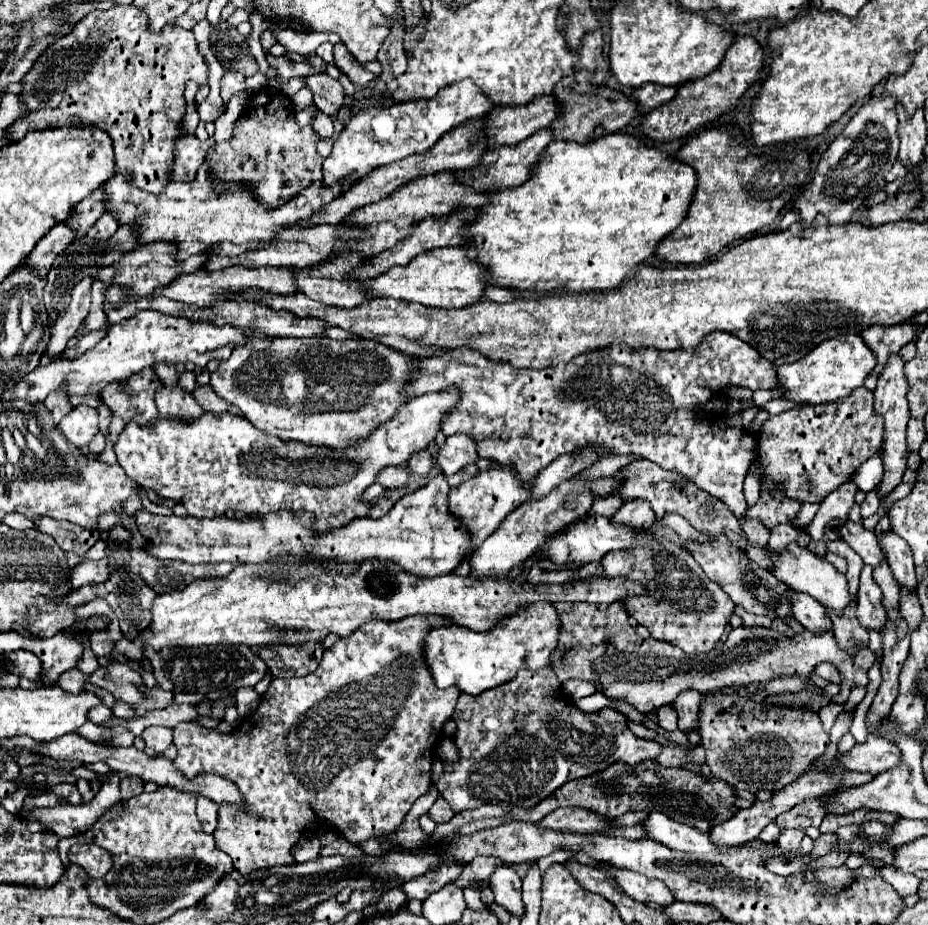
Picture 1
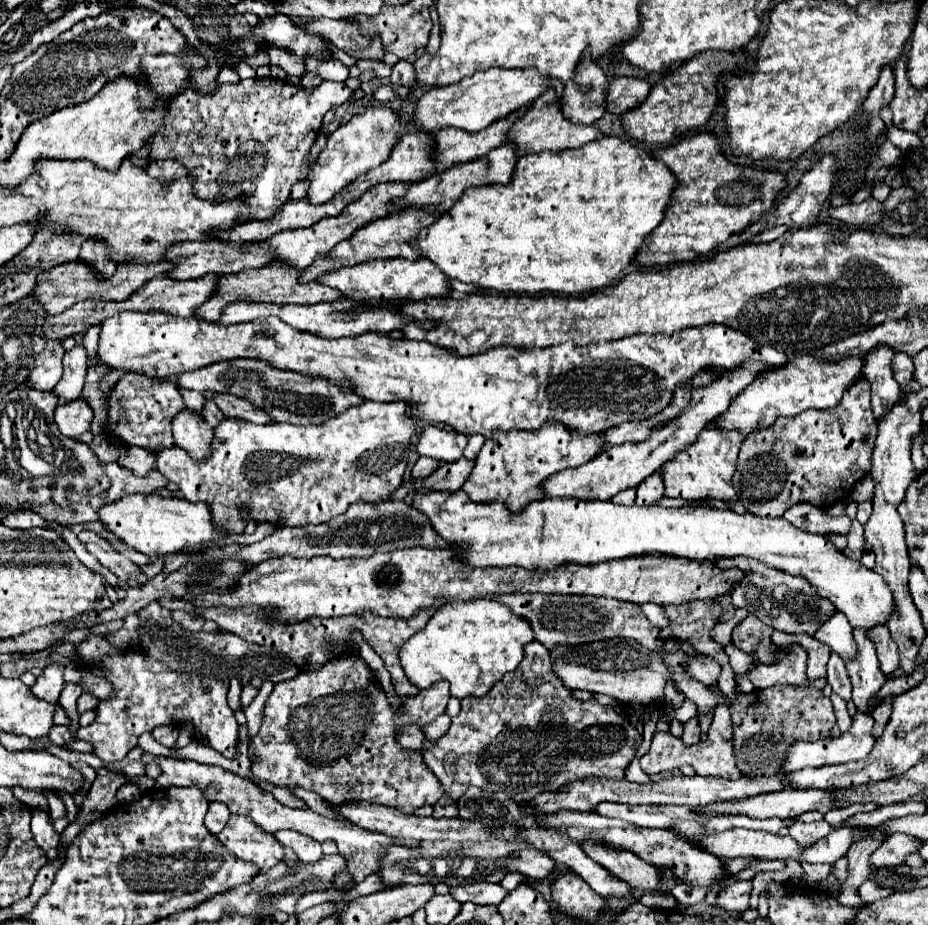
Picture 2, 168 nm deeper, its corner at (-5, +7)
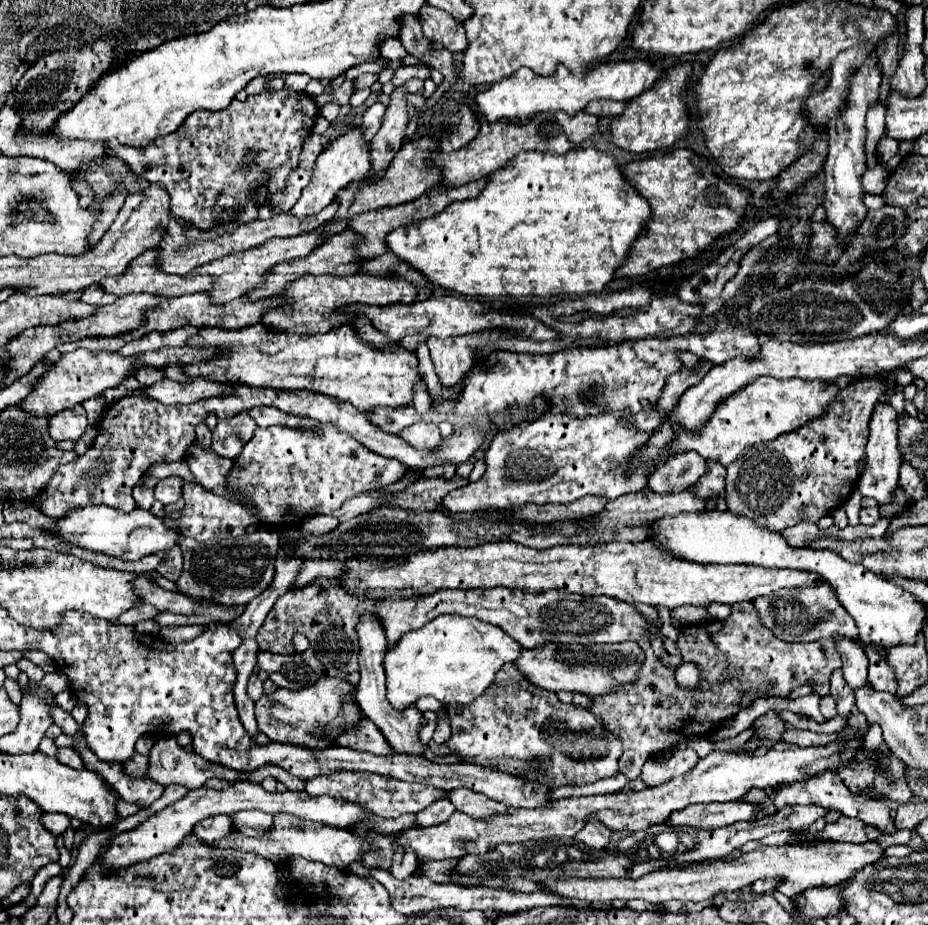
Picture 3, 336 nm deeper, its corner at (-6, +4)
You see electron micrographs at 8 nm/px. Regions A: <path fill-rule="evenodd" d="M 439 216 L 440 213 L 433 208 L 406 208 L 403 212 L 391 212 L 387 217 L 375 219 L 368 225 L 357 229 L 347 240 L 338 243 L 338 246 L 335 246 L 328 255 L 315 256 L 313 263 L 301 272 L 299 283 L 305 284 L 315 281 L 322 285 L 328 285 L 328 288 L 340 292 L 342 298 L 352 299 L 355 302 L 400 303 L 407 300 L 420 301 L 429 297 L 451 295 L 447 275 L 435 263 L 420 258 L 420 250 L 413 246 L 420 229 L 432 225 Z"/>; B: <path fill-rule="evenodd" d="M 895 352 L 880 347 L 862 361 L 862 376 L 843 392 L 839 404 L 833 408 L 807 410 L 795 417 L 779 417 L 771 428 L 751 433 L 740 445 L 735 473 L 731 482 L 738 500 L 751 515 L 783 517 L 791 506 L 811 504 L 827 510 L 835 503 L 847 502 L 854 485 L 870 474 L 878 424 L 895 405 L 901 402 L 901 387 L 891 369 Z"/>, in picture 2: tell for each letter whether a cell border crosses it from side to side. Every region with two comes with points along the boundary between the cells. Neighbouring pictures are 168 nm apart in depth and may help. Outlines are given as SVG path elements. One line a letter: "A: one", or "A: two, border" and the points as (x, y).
A: two, border (419, 258), (378, 258), (358, 262), (351, 266), (328, 270), (318, 281)
B: two, border (863, 375), (870, 385), (869, 406), (872, 417), (877, 424)

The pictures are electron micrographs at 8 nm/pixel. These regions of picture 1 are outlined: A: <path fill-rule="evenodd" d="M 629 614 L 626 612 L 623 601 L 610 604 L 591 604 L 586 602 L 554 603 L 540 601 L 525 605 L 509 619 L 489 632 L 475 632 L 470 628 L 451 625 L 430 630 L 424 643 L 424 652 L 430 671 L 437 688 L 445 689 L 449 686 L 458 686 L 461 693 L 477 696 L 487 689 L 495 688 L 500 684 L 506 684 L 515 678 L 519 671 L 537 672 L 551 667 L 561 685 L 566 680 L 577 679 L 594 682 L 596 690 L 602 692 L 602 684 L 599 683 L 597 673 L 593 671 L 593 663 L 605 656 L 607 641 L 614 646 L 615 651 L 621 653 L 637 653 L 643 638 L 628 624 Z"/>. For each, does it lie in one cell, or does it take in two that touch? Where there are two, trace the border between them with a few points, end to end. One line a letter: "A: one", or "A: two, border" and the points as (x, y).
A: two, border (553, 603), (560, 616), (561, 629), (557, 648), (551, 656), (551, 666)

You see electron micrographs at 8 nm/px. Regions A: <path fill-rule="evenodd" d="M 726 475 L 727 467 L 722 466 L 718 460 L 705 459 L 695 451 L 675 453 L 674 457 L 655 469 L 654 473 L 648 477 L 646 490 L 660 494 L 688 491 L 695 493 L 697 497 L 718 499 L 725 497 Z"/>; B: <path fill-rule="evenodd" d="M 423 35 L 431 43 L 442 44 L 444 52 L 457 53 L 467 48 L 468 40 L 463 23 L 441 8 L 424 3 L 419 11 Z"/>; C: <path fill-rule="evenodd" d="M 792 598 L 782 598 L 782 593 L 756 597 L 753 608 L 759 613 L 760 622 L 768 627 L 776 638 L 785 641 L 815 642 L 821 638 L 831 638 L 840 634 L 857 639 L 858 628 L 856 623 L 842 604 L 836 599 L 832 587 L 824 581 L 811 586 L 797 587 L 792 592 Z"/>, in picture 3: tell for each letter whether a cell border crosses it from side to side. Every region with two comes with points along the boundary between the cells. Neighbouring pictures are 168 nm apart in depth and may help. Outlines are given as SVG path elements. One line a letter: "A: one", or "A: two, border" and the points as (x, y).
A: two, border (706, 459), (706, 471), (685, 490)
B: one
C: one

